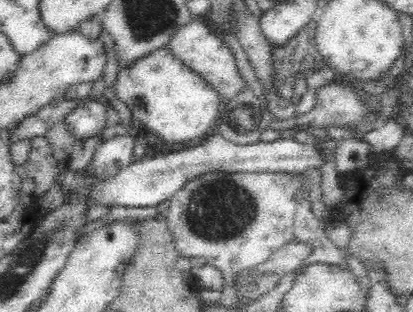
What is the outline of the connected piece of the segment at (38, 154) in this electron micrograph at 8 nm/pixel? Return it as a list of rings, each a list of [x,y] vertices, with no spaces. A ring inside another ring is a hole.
[[[45,135],[29,138],[30,150],[25,170],[35,182],[34,197],[43,195],[59,171],[58,163],[53,159],[52,149]]]

